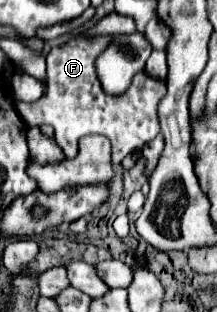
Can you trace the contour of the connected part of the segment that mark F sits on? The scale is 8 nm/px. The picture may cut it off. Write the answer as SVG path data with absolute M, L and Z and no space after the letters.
M112 35L76 37L60 45L56 51L52 49L46 57L48 93L34 103L16 101L16 111L30 127L52 125L56 131L56 141L68 159L76 157L80 137L92 133L108 137L112 143L112 165L118 167L128 153L142 149L148 141L152 141L158 135L160 125L156 105L166 93L166 85L140 71L134 75L130 87L122 95L108 95L102 89L94 61L98 59L100 51L104 51L112 41Z

